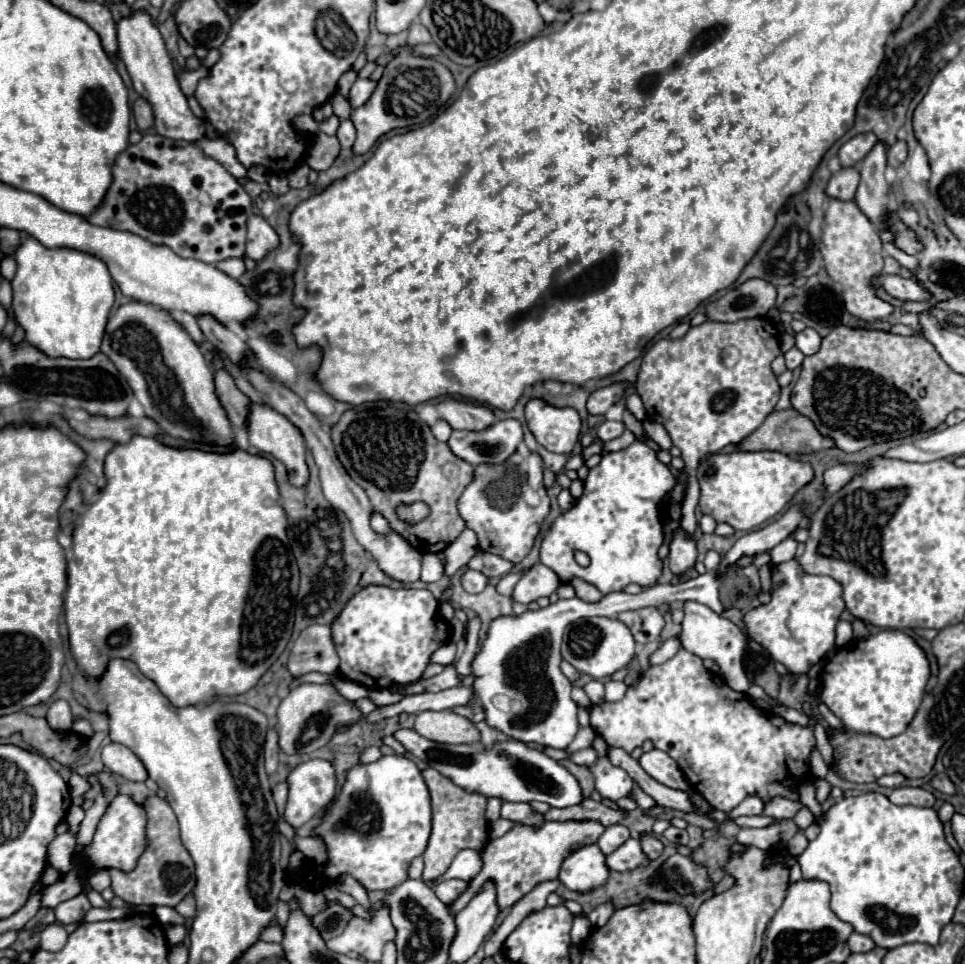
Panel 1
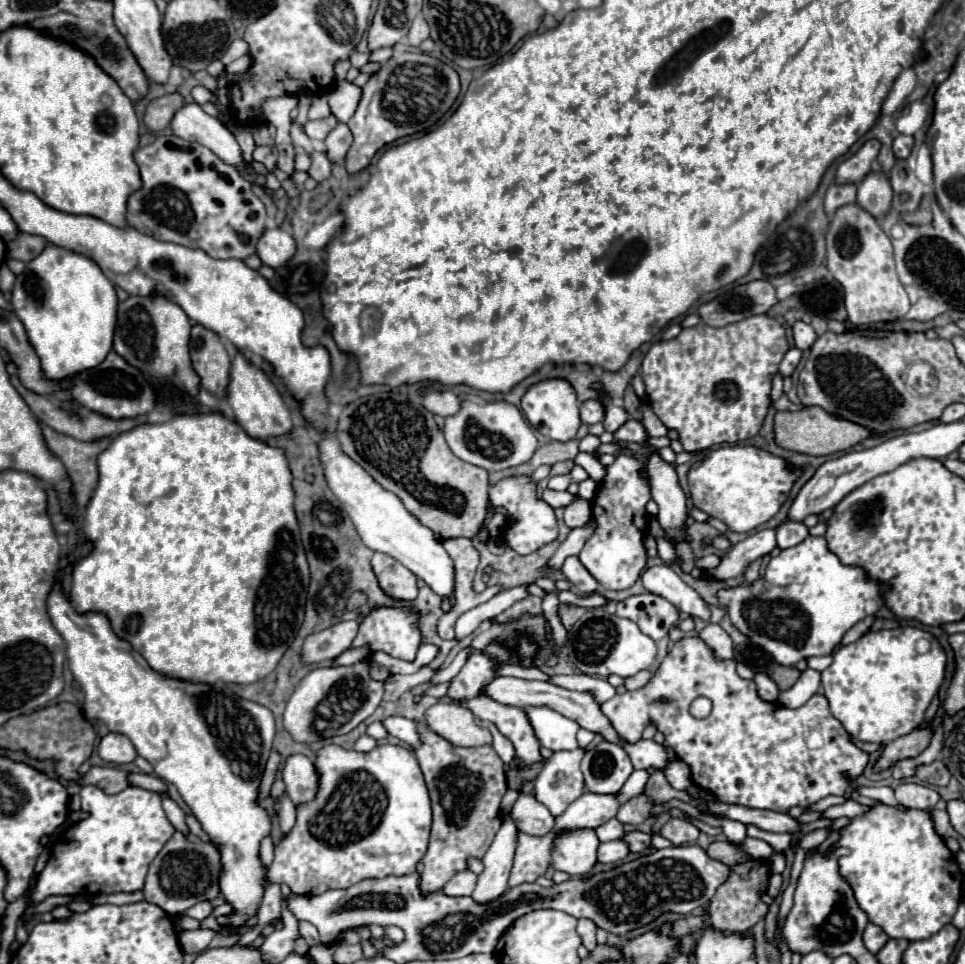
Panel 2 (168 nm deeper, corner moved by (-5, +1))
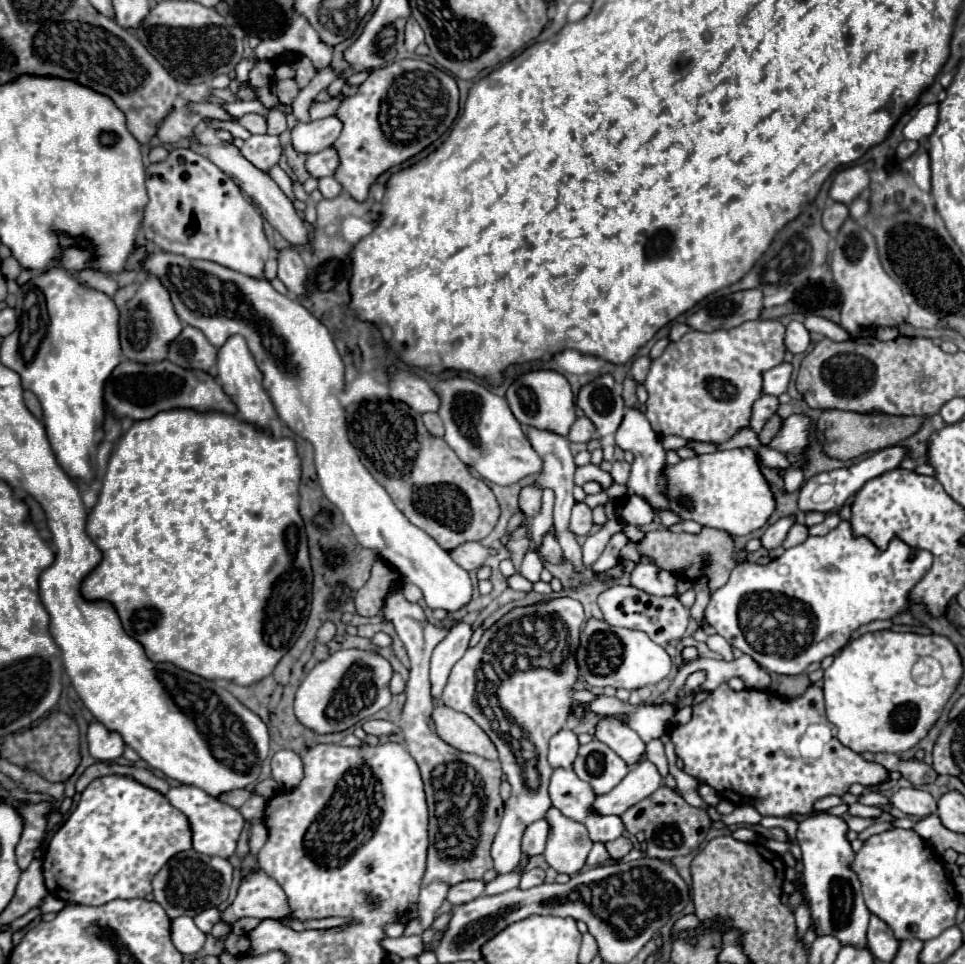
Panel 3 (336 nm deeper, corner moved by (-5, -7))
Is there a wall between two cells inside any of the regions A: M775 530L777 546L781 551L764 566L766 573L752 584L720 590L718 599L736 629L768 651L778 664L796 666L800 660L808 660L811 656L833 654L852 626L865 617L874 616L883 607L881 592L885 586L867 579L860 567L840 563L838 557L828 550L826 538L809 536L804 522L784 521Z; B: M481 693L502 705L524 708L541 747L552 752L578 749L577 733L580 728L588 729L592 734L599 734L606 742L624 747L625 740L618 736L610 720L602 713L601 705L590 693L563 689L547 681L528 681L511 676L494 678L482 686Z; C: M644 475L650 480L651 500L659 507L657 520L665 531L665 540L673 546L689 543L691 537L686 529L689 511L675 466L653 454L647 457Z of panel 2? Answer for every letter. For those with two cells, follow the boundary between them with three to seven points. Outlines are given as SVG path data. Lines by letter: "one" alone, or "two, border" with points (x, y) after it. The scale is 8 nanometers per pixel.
A: two, border (809, 536), (795, 546), (781, 550)
B: two, border (524, 708), (527, 705), (549, 706), (567, 718), (572, 718), (581, 727)
C: one

